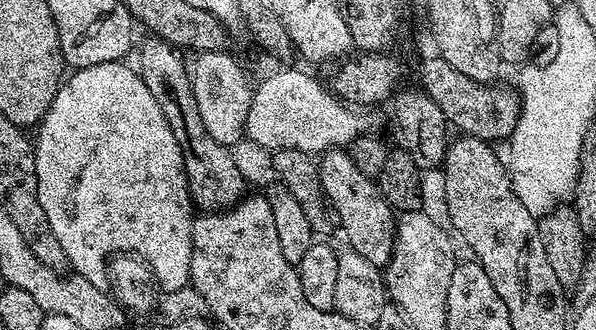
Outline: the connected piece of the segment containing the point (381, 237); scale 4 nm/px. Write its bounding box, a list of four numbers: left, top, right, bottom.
[318,149,396,268]

